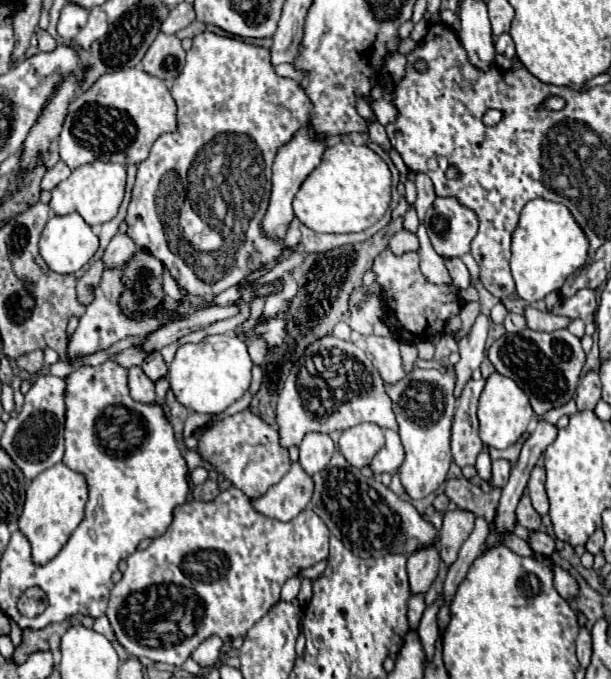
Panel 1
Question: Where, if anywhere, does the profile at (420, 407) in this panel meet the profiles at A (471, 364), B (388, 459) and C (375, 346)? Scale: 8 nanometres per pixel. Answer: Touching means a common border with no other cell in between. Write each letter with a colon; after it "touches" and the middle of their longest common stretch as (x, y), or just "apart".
A: touches (453, 389)
B: touches (403, 449)
C: touches (399, 380)

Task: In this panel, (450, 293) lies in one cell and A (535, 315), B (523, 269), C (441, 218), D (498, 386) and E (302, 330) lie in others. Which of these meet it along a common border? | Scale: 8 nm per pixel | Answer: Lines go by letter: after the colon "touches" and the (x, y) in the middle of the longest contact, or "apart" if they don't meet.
A: apart
B: apart
C: touches (453, 258)
D: apart
E: touches (377, 255)

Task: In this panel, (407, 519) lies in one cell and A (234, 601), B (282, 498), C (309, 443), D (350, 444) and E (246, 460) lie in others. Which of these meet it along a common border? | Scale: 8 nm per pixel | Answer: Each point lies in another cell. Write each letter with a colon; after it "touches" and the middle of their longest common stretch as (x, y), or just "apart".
A: touches (321, 519)
B: touches (312, 492)
C: touches (326, 465)
D: touches (347, 460)
E: apart

